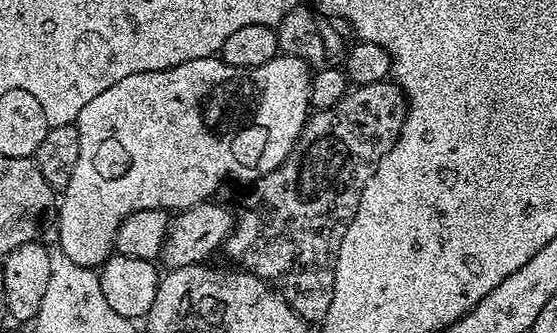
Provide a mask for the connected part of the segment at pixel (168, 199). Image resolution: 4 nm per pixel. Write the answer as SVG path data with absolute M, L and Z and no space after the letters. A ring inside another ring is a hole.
M279 54L271 62L258 68L240 69L230 64L223 64L216 55L212 55L207 58L195 58L191 62L183 62L179 66L162 72L131 74L131 78L123 78L123 82L115 82L115 86L103 90L103 94L91 98L91 102L87 102L87 106L79 110L79 118L75 125L79 134L79 162L75 162L75 174L71 174L71 182L67 184L59 200L61 213L57 216L57 236L61 239L61 244L59 244L61 253L79 266L94 270L100 269L114 251L119 226L131 214L139 210L155 210L156 208L162 210L193 208L197 204L204 204L210 198L216 197L213 195L220 190L224 180L256 182L262 176L271 174L283 161L293 155L295 145L301 139L301 132L311 115L309 94L312 82L313 77L309 64L294 56Z

